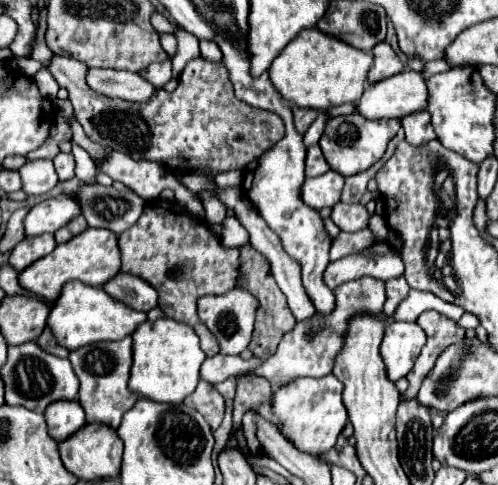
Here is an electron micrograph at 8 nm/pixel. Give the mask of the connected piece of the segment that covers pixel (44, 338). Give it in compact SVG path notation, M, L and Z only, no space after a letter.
M48 328L42 332L42 336L40 336L36 342L38 342L38 346L40 346L44 352L54 354L54 356L58 356L58 358L68 358L68 354L70 354L66 348L60 348L60 344L56 344L56 340L54 340L52 332L48 332Z

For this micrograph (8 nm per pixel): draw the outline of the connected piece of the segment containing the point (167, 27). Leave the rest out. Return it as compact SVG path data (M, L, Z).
M154 12L154 14L150 16L150 22L152 22L152 26L154 26L158 32L170 32L170 34L174 34L174 30L176 30L176 24L170 22L170 20L166 20L160 12Z

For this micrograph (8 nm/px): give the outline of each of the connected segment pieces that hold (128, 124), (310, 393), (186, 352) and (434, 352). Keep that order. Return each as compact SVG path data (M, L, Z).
M54 56L50 70L56 82L68 90L68 100L86 136L104 146L132 156L152 160L168 172L202 172L214 182L218 172L246 168L284 136L284 122L278 114L252 108L234 96L224 64L196 58L186 64L174 92L156 90L148 102L136 104L94 94L86 84L88 66L68 56Z
M334 374L324 378L296 378L290 384L284 384L272 394L272 414L280 418L282 434L290 440L300 452L320 456L334 448L336 438L348 422L346 408L342 404L342 384Z
M160 318L156 322L144 322L134 338L134 364L130 372L128 388L138 396L144 396L154 402L180 404L188 394L194 392L198 384L198 370L206 360L206 354L200 348L196 332L188 324L180 324L172 318Z
M426 310L418 316L416 324L426 332L428 336L428 342L426 346L422 348L420 356L416 358L416 364L414 368L408 372L408 382L410 382L410 388L404 392L404 396L416 396L416 390L418 386L422 384L424 376L434 368L434 362L436 358L440 356L440 352L448 346L448 344L454 344L454 342L460 342L466 334L464 328L458 326L456 320L452 318L446 318L442 314L438 314L436 310Z

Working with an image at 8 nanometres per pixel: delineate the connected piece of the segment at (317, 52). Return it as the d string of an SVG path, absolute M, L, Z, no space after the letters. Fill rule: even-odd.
M318 28L304 30L270 66L270 80L284 100L300 108L328 110L346 102L360 100L366 88L366 76L372 66L372 52L348 48L334 36L324 36Z

